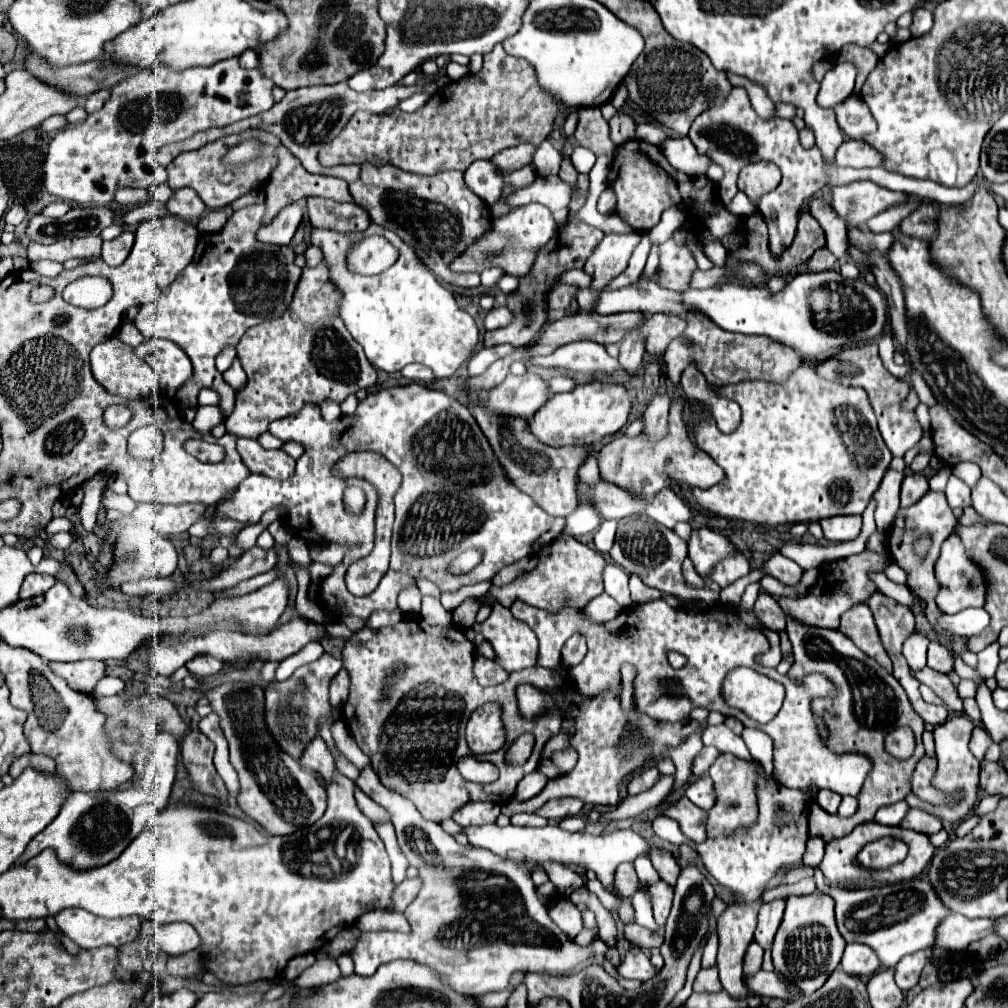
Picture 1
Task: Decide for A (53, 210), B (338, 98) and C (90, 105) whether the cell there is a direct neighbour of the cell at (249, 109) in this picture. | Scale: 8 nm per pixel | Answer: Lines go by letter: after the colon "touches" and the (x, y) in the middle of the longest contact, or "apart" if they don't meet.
A: touches (64, 201)
B: touches (207, 129)
C: touches (103, 105)

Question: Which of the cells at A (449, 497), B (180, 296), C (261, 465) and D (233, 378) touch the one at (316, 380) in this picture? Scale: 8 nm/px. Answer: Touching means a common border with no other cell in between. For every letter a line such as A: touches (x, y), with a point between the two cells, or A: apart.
A: touches (294, 414)
B: touches (275, 317)
C: touches (248, 437)
D: touches (244, 371)

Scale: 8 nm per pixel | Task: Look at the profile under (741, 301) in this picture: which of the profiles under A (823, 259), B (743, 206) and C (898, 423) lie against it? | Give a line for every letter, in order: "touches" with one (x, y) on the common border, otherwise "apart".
A: touches (823, 270)
B: apart
C: touches (832, 356)

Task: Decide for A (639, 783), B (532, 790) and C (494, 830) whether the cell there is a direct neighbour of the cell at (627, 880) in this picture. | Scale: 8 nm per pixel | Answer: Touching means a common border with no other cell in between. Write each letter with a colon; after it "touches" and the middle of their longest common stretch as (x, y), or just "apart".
A: apart
B: apart
C: touches (615, 871)

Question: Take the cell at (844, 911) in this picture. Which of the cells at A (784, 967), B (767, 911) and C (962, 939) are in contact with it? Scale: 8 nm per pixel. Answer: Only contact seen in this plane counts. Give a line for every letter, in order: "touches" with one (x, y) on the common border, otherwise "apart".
A: touches (834, 916)
B: apart
C: touches (938, 927)

